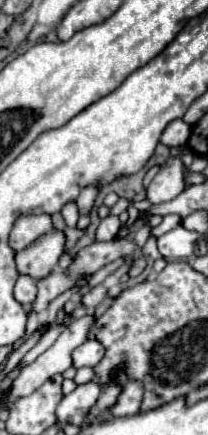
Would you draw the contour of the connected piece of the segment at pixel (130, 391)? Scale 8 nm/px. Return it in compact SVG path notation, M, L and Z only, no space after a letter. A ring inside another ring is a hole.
M130 381L124 391L120 393L116 405L112 407L112 415L114 417L128 417L138 413L140 403L142 403L142 393L144 393L144 385L140 381Z

